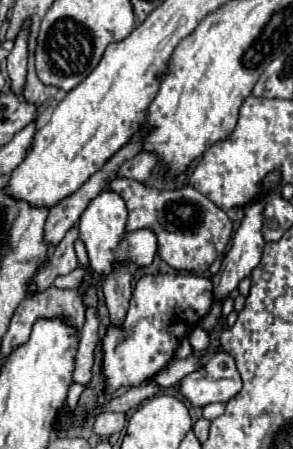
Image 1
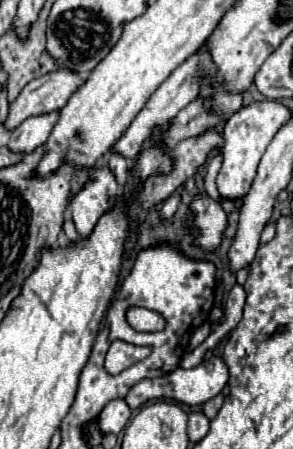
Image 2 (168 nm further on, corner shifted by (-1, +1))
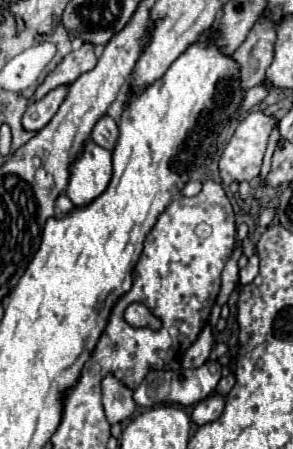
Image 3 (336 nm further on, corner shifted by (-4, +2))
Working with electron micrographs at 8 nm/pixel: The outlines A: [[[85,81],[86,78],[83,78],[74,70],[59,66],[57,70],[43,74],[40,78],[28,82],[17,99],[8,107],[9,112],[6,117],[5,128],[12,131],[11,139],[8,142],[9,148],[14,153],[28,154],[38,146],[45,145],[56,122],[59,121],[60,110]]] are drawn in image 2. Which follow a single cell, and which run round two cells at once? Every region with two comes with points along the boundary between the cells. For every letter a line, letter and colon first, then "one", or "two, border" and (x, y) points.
A: two, border (59, 111), (55, 109), (47, 113), (26, 117), (12, 131)

